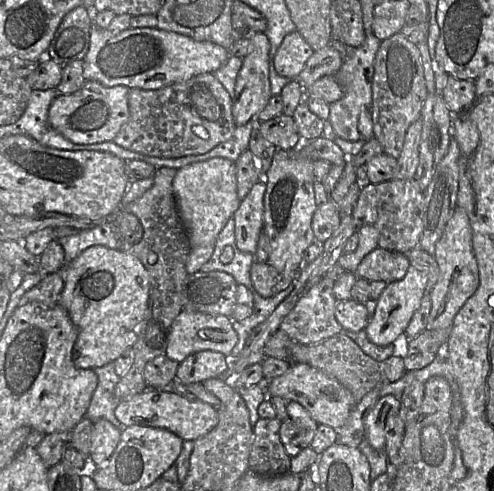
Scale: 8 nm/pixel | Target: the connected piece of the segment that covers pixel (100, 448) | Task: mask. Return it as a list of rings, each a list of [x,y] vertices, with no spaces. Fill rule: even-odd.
[[[106,419],[93,424],[90,457],[97,466],[105,466],[117,447],[122,431]]]

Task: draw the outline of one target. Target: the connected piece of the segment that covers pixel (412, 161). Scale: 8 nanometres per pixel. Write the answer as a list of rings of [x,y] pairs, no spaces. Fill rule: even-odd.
[[[420,117],[407,130],[404,146],[398,158],[395,179],[408,180],[415,177],[419,164],[421,133],[422,120]]]

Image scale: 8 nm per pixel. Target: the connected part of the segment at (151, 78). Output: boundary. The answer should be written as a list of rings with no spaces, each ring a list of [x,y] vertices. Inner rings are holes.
[[[92,5],[88,14],[92,23],[89,49],[84,57],[83,77],[85,81],[96,81],[106,87],[123,85],[130,89],[158,90],[163,87],[181,83],[190,78],[214,73],[226,64],[231,54],[225,48],[207,41],[195,41],[188,36],[160,30],[156,28],[128,28],[120,33],[113,34],[94,24],[97,11]]]

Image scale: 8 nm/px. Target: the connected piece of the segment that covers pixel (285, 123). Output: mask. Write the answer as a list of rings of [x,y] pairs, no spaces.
[[[283,113],[261,122],[260,131],[262,136],[278,150],[291,150],[302,141],[294,118]]]

